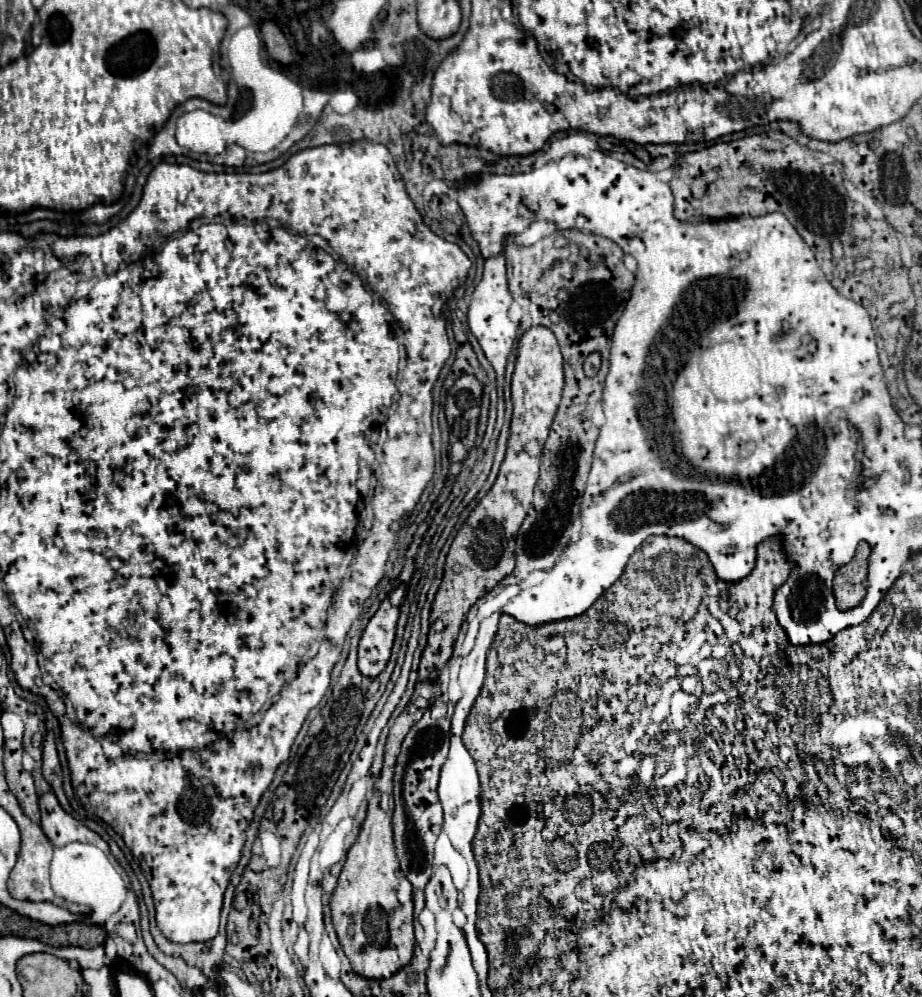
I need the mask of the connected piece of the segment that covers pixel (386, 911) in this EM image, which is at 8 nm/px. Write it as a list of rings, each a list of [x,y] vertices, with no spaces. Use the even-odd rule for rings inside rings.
[[[394,722],[388,734],[386,750],[384,750],[384,768],[380,778],[374,784],[374,796],[368,802],[368,814],[360,828],[360,834],[356,838],[356,844],[350,848],[348,858],[342,866],[342,874],[338,878],[338,886],[330,898],[330,910],[332,910],[332,924],[338,934],[340,946],[346,954],[346,958],[352,964],[352,970],[366,978],[366,980],[380,980],[390,978],[400,968],[404,968],[414,954],[414,930],[412,930],[412,884],[408,878],[400,872],[400,864],[394,852],[394,838],[392,838],[392,812],[394,812],[394,800],[392,800],[392,774],[394,774],[394,762],[400,754],[400,744],[404,740],[404,734],[408,732],[412,724]]]

